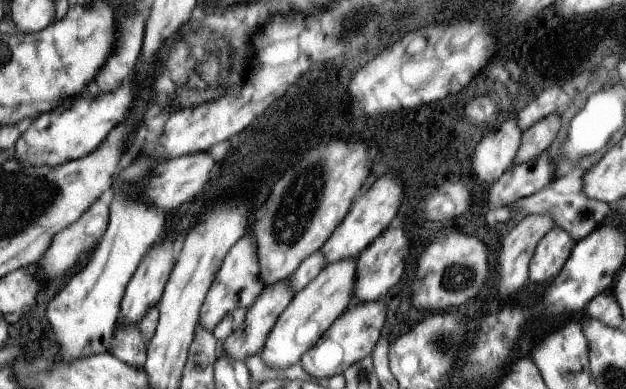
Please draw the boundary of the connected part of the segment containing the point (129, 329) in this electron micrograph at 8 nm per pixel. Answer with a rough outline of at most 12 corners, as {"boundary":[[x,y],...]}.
{"boundary":[[138,323],[116,324],[107,351],[142,368],[146,344]]}

